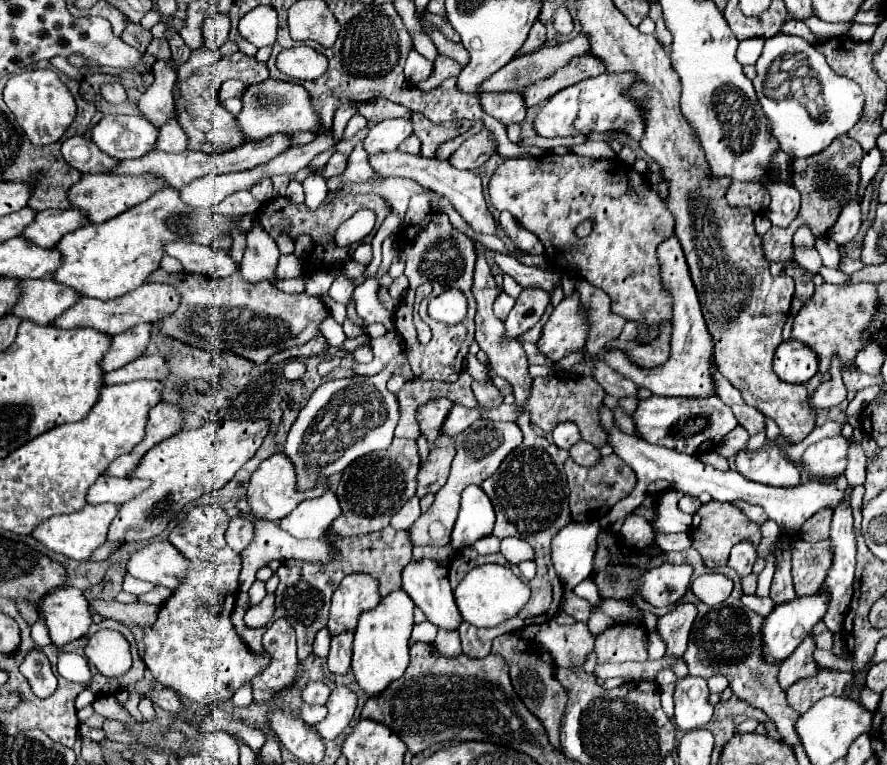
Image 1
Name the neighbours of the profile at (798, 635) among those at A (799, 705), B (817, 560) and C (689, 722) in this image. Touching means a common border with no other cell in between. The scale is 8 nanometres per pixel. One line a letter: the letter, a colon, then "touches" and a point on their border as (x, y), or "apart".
A: apart
B: touches (808, 595)
C: apart

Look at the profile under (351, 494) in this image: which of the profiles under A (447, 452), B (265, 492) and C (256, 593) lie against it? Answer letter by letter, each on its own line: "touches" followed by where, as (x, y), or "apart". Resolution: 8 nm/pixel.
A: touches (416, 478)
B: touches (338, 481)
C: apart

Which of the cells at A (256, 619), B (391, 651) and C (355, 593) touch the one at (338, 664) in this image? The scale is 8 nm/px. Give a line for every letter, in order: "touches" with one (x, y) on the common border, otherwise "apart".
A: apart
B: touches (352, 651)
C: touches (342, 634)

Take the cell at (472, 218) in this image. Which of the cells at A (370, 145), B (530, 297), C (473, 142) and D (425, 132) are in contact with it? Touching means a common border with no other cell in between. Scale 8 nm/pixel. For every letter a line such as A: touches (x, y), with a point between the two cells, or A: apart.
A: touches (383, 152)
B: apart
C: touches (459, 169)
D: touches (426, 157)

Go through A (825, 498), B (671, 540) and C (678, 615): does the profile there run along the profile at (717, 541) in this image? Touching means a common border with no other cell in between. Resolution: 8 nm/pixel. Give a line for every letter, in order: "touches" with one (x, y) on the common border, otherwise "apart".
A: touches (722, 501)
B: touches (691, 539)
C: apart

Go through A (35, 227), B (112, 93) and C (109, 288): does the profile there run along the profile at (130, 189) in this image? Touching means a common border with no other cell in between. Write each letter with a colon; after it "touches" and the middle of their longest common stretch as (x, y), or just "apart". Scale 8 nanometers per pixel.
A: touches (82, 212)
B: apart
C: touches (127, 208)

